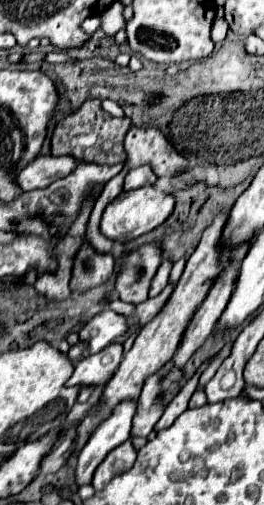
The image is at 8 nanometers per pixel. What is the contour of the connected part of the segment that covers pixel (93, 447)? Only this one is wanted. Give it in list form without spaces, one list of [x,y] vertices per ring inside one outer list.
[[[124,401],[120,403],[114,413],[98,425],[98,429],[90,435],[88,443],[78,455],[78,465],[76,465],[76,485],[90,485],[92,475],[96,467],[104,461],[104,457],[118,445],[122,445],[130,437],[130,427],[132,427],[132,417],[136,413],[136,403]]]

